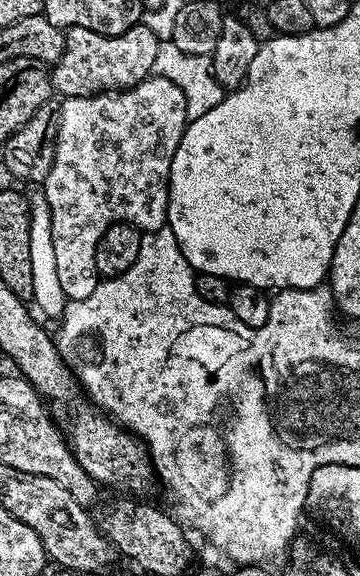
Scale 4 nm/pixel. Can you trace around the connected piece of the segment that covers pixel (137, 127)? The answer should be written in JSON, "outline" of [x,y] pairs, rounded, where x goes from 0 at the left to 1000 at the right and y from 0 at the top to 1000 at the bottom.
{"outline":[[[417,134],[361,158],[286,165],[181,168],[167,174],[169,215],[153,259],[153,286],[131,300],[119,333],[142,363],[144,417],[153,425],[164,490],[186,519],[267,514],[275,479],[264,439],[286,405],[314,387],[358,387],[394,403],[436,401],[469,378],[469,295],[486,259],[519,219],[511,158],[453,135]]]}

